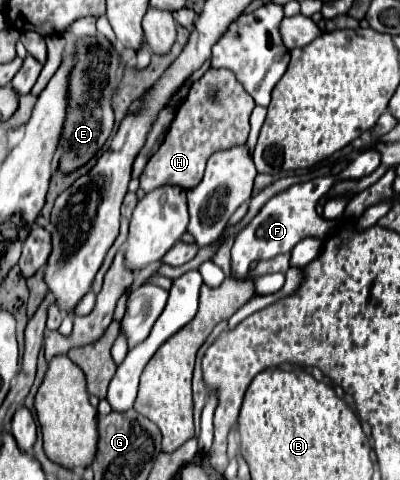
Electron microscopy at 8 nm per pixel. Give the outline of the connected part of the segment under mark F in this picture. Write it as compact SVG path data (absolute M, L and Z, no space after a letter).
M369 149L365 153L361 153L347 169L343 169L339 175L327 175L327 177L317 177L313 181L307 183L299 183L293 185L285 191L281 191L279 195L275 195L273 199L269 199L263 209L257 213L257 217L237 235L235 245L231 249L231 278L235 281L247 281L249 279L249 263L255 261L267 261L273 259L281 253L291 253L293 247L303 241L305 237L317 237L317 239L325 239L333 229L335 229L335 221L327 221L323 217L317 215L315 207L319 203L321 197L325 197L333 185L337 181L345 181L345 179L361 179L365 175L371 175L377 167L379 167L379 151L377 149Z

